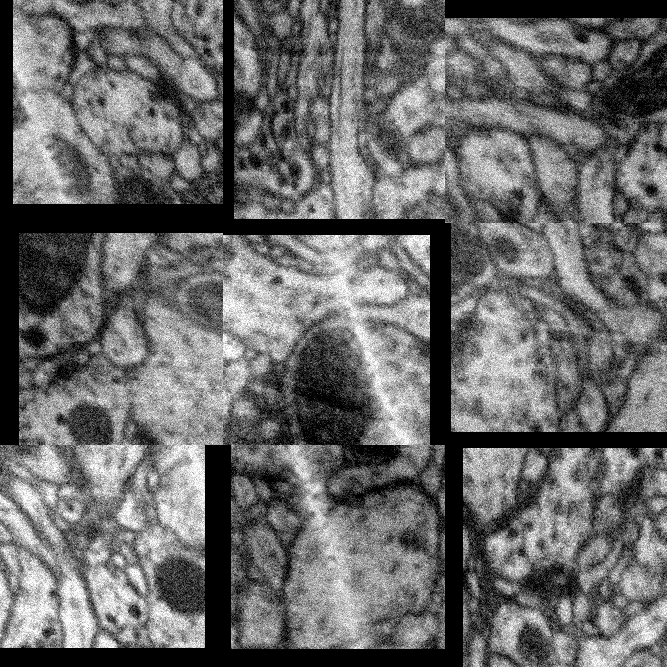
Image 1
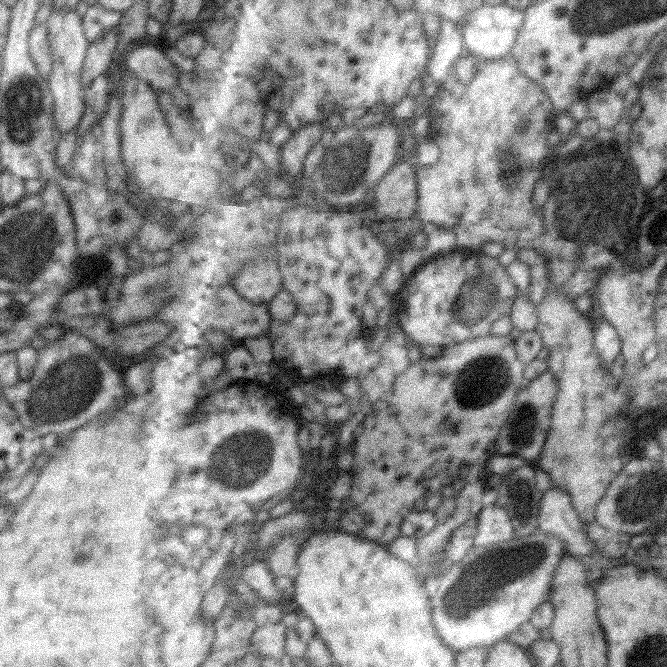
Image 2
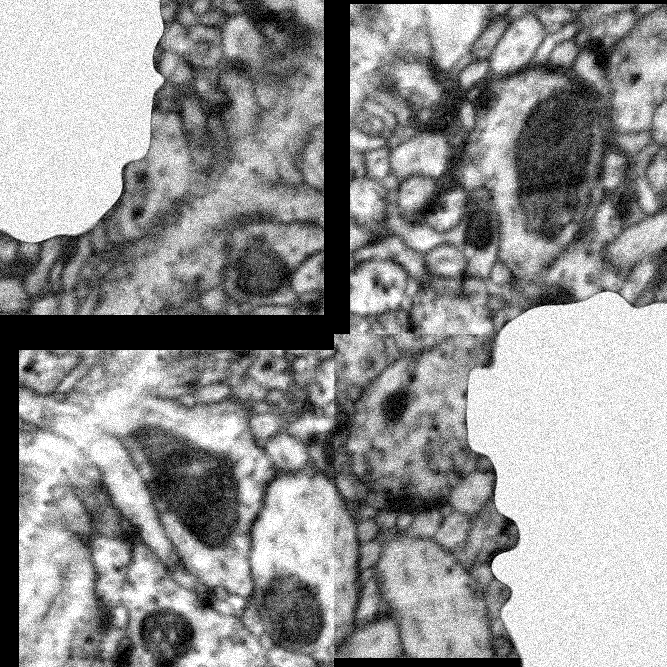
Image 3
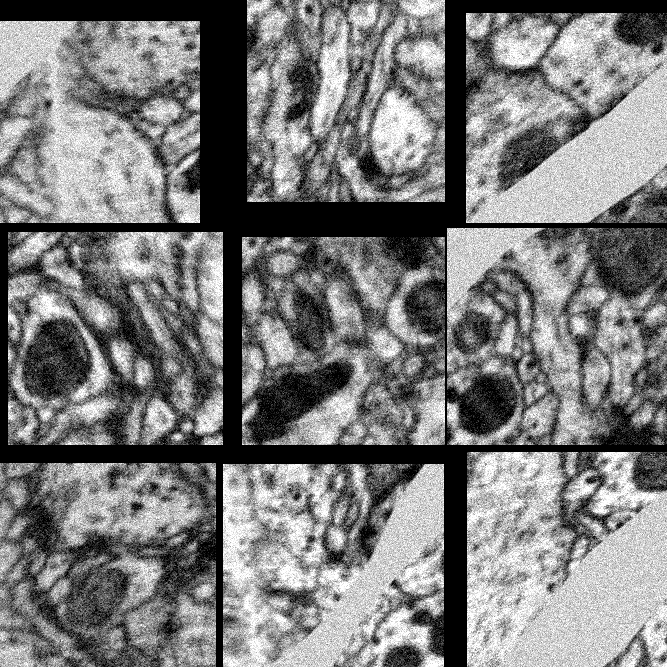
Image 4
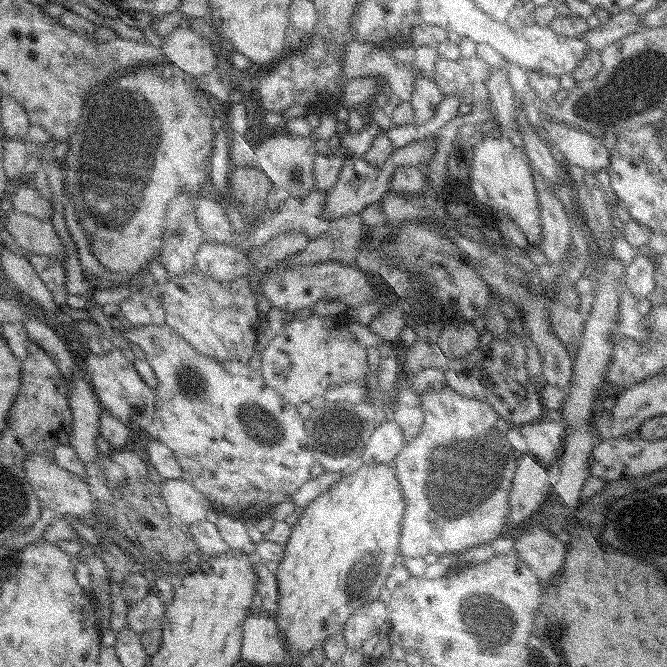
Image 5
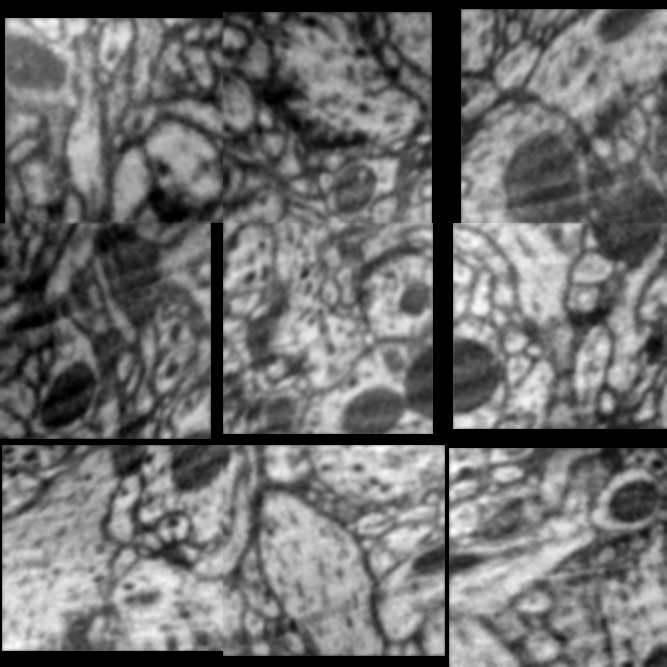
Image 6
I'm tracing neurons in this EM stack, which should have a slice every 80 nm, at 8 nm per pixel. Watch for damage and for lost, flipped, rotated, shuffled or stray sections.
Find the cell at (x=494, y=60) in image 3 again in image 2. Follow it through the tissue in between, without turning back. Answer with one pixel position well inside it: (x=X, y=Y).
(x=491, y=32)

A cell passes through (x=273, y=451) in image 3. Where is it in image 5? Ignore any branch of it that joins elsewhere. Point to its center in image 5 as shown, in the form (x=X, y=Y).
(x=383, y=445)

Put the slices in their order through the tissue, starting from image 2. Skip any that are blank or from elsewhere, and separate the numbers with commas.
2, 4, 6, 1, 5, 3

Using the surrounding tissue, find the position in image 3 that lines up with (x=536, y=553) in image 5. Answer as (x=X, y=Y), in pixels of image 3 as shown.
(x=124, y=551)

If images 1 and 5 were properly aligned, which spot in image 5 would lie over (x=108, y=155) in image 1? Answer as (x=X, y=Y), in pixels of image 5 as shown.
(x=299, y=404)

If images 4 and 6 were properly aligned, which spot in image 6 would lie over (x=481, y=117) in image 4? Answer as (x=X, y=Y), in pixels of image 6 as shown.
(x=488, y=144)

